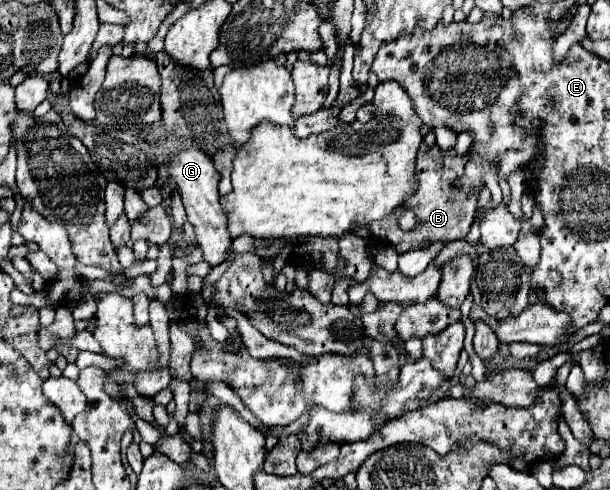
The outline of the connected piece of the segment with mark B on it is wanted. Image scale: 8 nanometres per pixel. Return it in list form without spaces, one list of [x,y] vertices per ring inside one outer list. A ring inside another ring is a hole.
[[[422,142],[418,158],[416,158],[416,178],[418,178],[418,190],[414,196],[414,214],[418,218],[418,226],[410,232],[404,232],[398,228],[398,214],[390,216],[390,234],[382,234],[382,240],[390,242],[400,254],[408,252],[408,250],[416,250],[422,248],[422,242],[428,238],[430,242],[452,242],[452,240],[460,240],[470,232],[470,226],[474,222],[476,210],[478,210],[478,194],[464,194],[458,192],[458,185],[462,172],[464,172],[464,164],[468,160],[466,156],[454,156],[450,152],[442,152],[440,150],[440,160],[438,160],[438,146],[432,144],[428,146],[426,142]]]

